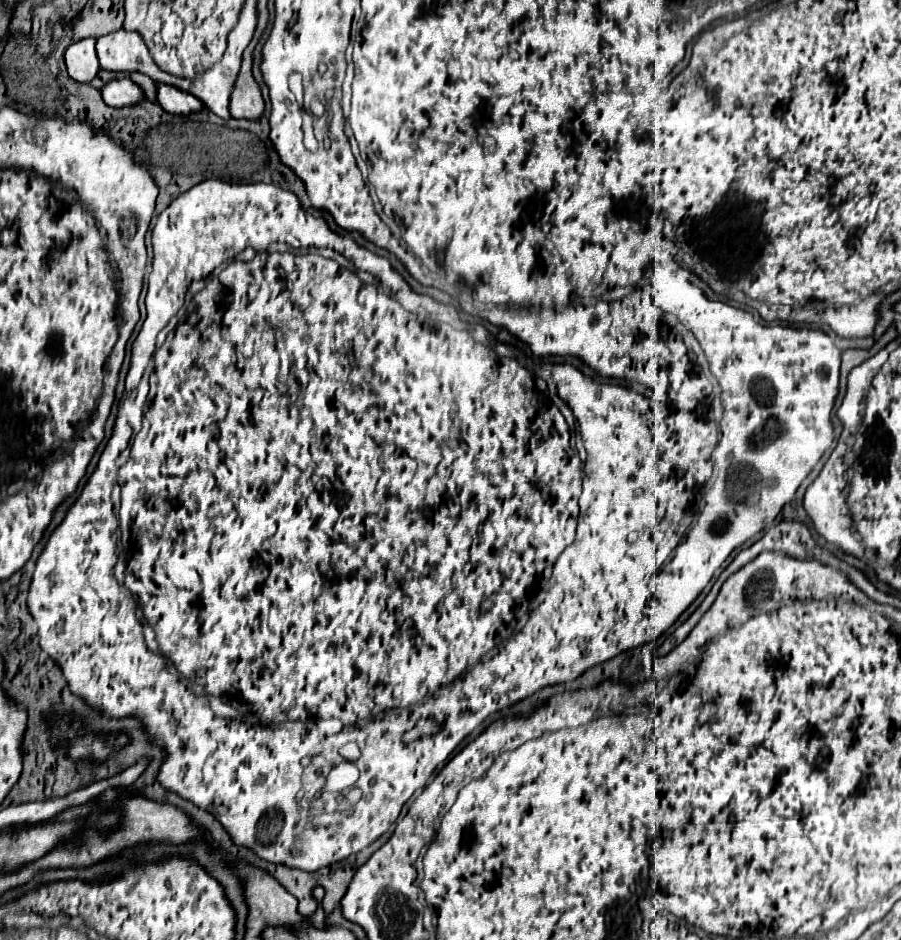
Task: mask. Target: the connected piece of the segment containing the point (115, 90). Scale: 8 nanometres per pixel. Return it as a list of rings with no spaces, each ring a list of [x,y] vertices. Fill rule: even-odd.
[[[117,78],[109,84],[105,84],[101,94],[103,94],[103,100],[113,108],[133,106],[133,104],[139,104],[145,100],[143,88],[139,84],[135,84],[131,78]]]

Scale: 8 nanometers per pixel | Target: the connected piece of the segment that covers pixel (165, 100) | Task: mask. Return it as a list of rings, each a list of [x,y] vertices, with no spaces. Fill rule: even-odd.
[[[159,84],[157,86],[159,92],[159,104],[165,112],[169,114],[179,114],[179,116],[187,116],[187,114],[195,114],[205,110],[205,104],[201,100],[197,100],[193,94],[183,92],[179,88],[173,88],[169,84]]]

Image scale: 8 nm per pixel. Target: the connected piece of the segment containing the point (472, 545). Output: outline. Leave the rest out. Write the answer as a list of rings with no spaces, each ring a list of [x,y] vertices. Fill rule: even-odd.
[[[209,178],[209,180],[203,180],[203,182],[199,182],[199,184],[197,184],[197,186],[193,186],[193,188],[191,188],[191,190],[187,190],[187,192],[185,192],[185,194],[181,194],[181,196],[177,196],[177,198],[175,198],[175,200],[173,200],[173,201],[172,201],[172,202],[171,202],[171,204],[170,204],[170,205],[169,205],[169,206],[168,206],[168,207],[167,207],[167,208],[166,208],[166,209],[165,209],[165,210],[164,210],[164,211],[163,211],[163,214],[161,214],[161,216],[159,216],[159,222],[157,222],[157,224],[155,224],[155,228],[153,228],[153,272],[151,272],[151,278],[149,278],[149,290],[147,290],[147,318],[145,318],[145,322],[143,322],[143,326],[141,326],[141,332],[139,332],[139,336],[137,336],[137,338],[135,338],[135,342],[133,342],[133,350],[131,350],[131,367],[130,367],[130,369],[129,369],[129,372],[128,372],[128,375],[127,375],[127,377],[126,377],[126,379],[125,379],[125,380],[126,380],[126,384],[128,384],[128,383],[129,383],[129,382],[130,382],[130,381],[131,381],[131,380],[132,380],[132,384],[137,384],[137,383],[136,383],[136,382],[138,382],[138,384],[139,384],[139,391],[138,391],[138,394],[137,394],[137,396],[136,396],[136,398],[130,398],[130,396],[129,396],[129,395],[130,395],[130,392],[128,392],[128,391],[127,391],[127,390],[125,390],[125,391],[124,391],[124,395],[123,395],[123,397],[122,397],[122,399],[121,399],[121,401],[120,401],[120,404],[119,404],[119,407],[118,407],[118,414],[117,414],[117,418],[116,418],[116,420],[115,420],[115,425],[114,425],[114,426],[113,426],[113,434],[111,434],[111,438],[109,438],[109,442],[107,442],[107,446],[105,446],[105,450],[103,450],[103,452],[101,452],[101,458],[99,458],[99,464],[97,464],[97,468],[95,468],[95,472],[93,472],[93,474],[91,474],[91,476],[89,476],[89,480],[87,480],[87,484],[85,484],[85,488],[83,488],[83,490],[81,490],[81,494],[79,494],[79,498],[77,498],[77,500],[75,500],[75,502],[73,502],[73,504],[71,504],[71,506],[69,506],[69,510],[67,510],[67,514],[65,514],[65,518],[63,518],[63,522],[61,522],[61,524],[59,524],[59,526],[57,526],[57,528],[55,528],[55,530],[53,530],[53,534],[51,534],[51,536],[49,536],[49,540],[47,540],[47,544],[45,544],[45,548],[43,548],[43,552],[41,552],[41,554],[39,554],[39,558],[37,558],[37,568],[35,568],[35,574],[33,574],[33,578],[31,578],[31,586],[29,586],[29,596],[27,596],[27,606],[29,606],[29,612],[31,612],[31,616],[33,616],[33,622],[35,622],[35,624],[37,624],[37,640],[39,640],[39,646],[41,646],[41,648],[43,648],[43,650],[45,650],[45,652],[47,652],[47,654],[49,654],[49,658],[53,658],[53,660],[55,660],[55,662],[57,662],[57,664],[59,664],[59,666],[61,666],[61,670],[63,670],[63,676],[65,676],[65,680],[67,680],[67,686],[69,686],[69,690],[71,690],[71,692],[73,692],[73,694],[75,694],[75,696],[79,696],[79,698],[81,698],[81,700],[83,700],[83,702],[87,702],[87,704],[89,704],[89,706],[91,706],[91,708],[95,708],[95,710],[99,710],[99,712],[103,712],[103,714],[109,714],[109,718],[111,718],[111,720],[119,720],[119,718],[123,718],[123,716],[129,716],[129,718],[135,718],[135,720],[139,720],[139,722],[141,722],[141,724],[143,724],[143,726],[145,726],[145,730],[147,730],[147,744],[149,744],[149,746],[155,746],[155,748],[159,748],[159,750],[163,750],[163,752],[165,752],[165,760],[163,760],[163,764],[161,764],[161,768],[159,768],[159,772],[157,772],[157,782],[159,782],[159,784],[161,784],[161,786],[163,786],[163,788],[165,788],[165,790],[169,790],[169,792],[175,792],[175,794],[177,794],[177,796],[181,796],[181,798],[185,798],[185,800],[189,800],[189,802],[193,802],[193,804],[195,804],[195,806],[199,806],[199,808],[205,808],[205,810],[209,810],[209,812],[211,812],[211,814],[213,814],[213,816],[215,816],[215,818],[217,818],[217,820],[219,820],[219,822],[221,822],[221,824],[223,824],[223,828],[225,828],[225,830],[227,830],[227,834],[229,834],[229,836],[231,836],[231,840],[233,840],[233,844],[235,844],[235,846],[243,846],[243,848],[249,848],[249,850],[253,850],[253,852],[255,852],[255,854],[257,854],[257,856],[259,856],[259,858],[261,858],[261,860],[265,860],[265,862],[271,862],[271,864],[285,864],[285,866],[289,866],[289,868],[297,868],[297,870],[303,870],[303,872],[315,872],[315,870],[319,870],[319,868],[325,868],[325,866],[331,866],[331,864],[337,864],[337,862],[343,862],[343,860],[345,860],[345,858],[349,858],[349,856],[353,856],[353,854],[357,854],[357,852],[361,852],[361,850],[363,850],[363,848],[367,848],[367,846],[369,846],[369,844],[373,844],[373,842],[375,842],[375,840],[377,840],[377,838],[381,838],[381,836],[383,836],[383,834],[385,834],[385,832],[387,832],[387,830],[389,830],[389,826],[391,826],[391,822],[395,822],[395,820],[397,820],[397,818],[399,818],[399,814],[401,814],[401,806],[403,806],[403,804],[405,804],[405,802],[407,802],[407,800],[409,800],[409,798],[411,798],[411,796],[413,796],[413,794],[415,794],[415,792],[417,792],[417,790],[419,790],[419,788],[421,788],[421,786],[425,786],[425,784],[427,784],[427,780],[429,780],[429,778],[431,778],[431,774],[433,774],[433,772],[435,772],[435,770],[437,770],[437,768],[439,768],[439,766],[441,766],[441,764],[443,764],[443,762],[445,762],[445,760],[447,760],[447,758],[449,758],[449,756],[451,756],[451,752],[453,752],[453,750],[455,750],[455,748],[457,748],[457,746],[459,746],[459,744],[461,744],[461,742],[463,742],[463,738],[465,738],[465,736],[467,736],[467,734],[471,734],[471,732],[473,732],[473,730],[475,730],[475,728],[477,728],[477,726],[479,726],[479,724],[481,724],[481,722],[483,722],[483,720],[485,720],[485,718],[487,718],[487,716],[489,716],[489,714],[493,714],[493,712],[497,712],[497,710],[501,710],[501,708],[505,708],[505,706],[511,706],[511,704],[515,704],[515,702],[519,702],[519,700],[523,700],[523,698],[527,698],[527,696],[529,696],[529,694],[533,694],[533,692],[537,692],[537,690],[541,690],[541,688],[545,688],[545,686],[549,686],[549,684],[559,684],[559,682],[567,682],[567,680],[575,680],[575,678],[577,678],[577,676],[581,676],[581,674],[583,674],[583,672],[585,672],[585,670],[587,670],[587,668],[591,668],[591,666],[595,666],[595,664],[601,664],[601,662],[605,662],[605,660],[609,660],[609,658],[613,658],[613,656],[617,656],[617,654],[621,654],[621,652],[625,652],[625,650],[631,650],[631,648],[635,648],[635,646],[643,646],[643,644],[647,644],[647,642],[651,642],[651,640],[655,640],[655,638],[659,638],[659,636],[661,636],[661,634],[663,634],[663,632],[665,632],[665,630],[667,630],[667,628],[669,628],[669,626],[671,626],[671,624],[673,624],[673,622],[675,622],[675,620],[677,620],[677,618],[679,618],[679,614],[681,614],[681,612],[685,612],[685,610],[687,610],[687,608],[689,608],[689,604],[691,604],[691,602],[693,602],[693,600],[695,600],[695,598],[697,598],[697,596],[699,596],[699,594],[701,594],[701,592],[703,592],[703,588],[705,588],[705,586],[707,586],[707,584],[709,584],[709,580],[711,580],[711,578],[713,578],[713,574],[715,574],[715,572],[717,572],[717,570],[719,570],[719,566],[721,566],[721,564],[723,564],[723,562],[725,562],[725,560],[727,560],[727,556],[729,556],[729,554],[731,554],[731,552],[733,552],[733,550],[735,550],[735,548],[739,548],[739,546],[741,546],[741,544],[745,544],[745,542],[747,542],[747,540],[751,540],[751,538],[753,538],[753,536],[755,536],[755,534],[757,534],[757,532],[761,532],[761,530],[763,530],[763,528],[765,528],[765,526],[767,526],[767,524],[771,524],[771,522],[773,522],[773,520],[775,520],[775,518],[777,518],[777,514],[779,514],[779,512],[781,512],[781,508],[783,508],[783,506],[785,506],[785,504],[787,504],[787,502],[791,502],[791,500],[793,500],[793,496],[795,496],[795,490],[797,490],[797,488],[799,488],[799,484],[801,484],[801,482],[803,482],[803,480],[805,480],[805,478],[807,478],[807,474],[809,474],[809,472],[811,472],[811,470],[813,470],[813,466],[815,466],[815,464],[817,464],[817,460],[819,460],[819,458],[821,458],[821,456],[823,456],[823,452],[825,452],[825,450],[827,450],[827,448],[829,448],[829,446],[831,446],[831,442],[833,442],[833,434],[831,434],[831,432],[833,432],[833,428],[831,428],[831,410],[833,410],[833,402],[835,402],[835,396],[837,396],[837,392],[839,392],[839,364],[841,364],[841,350],[839,350],[839,348],[837,348],[837,346],[835,346],[835,342],[833,342],[833,340],[831,340],[831,338],[829,338],[829,336],[827,336],[827,334],[825,334],[825,332],[821,332],[821,330],[797,330],[797,328],[789,328],[789,326],[781,326],[781,324],[777,324],[777,326],[763,326],[763,324],[759,324],[759,322],[757,322],[757,320],[755,320],[755,316],[753,316],[753,314],[751,314],[751,312],[747,312],[747,310],[739,310],[739,308],[733,308],[733,306],[727,306],[727,304],[725,304],[725,302],[719,302],[719,300],[709,300],[709,298],[707,298],[707,296],[703,296],[703,298],[701,298],[701,300],[695,300],[695,302],[693,302],[693,304],[691,304],[691,308],[689,308],[689,310],[681,310],[681,314],[679,314],[679,316],[677,316],[677,318],[679,318],[679,322],[681,322],[681,324],[683,324],[683,326],[685,326],[685,328],[687,328],[687,330],[691,330],[691,332],[693,332],[693,336],[695,336],[695,338],[697,338],[697,340],[699,340],[699,344],[701,344],[701,348],[703,348],[703,352],[705,352],[705,358],[707,358],[707,362],[709,362],[709,368],[711,368],[711,372],[713,372],[713,376],[715,376],[715,378],[717,378],[717,382],[719,382],[719,386],[721,386],[721,402],[723,402],[723,418],[721,418],[721,422],[719,422],[719,442],[709,442],[709,440],[675,440],[675,436],[671,436],[671,434],[675,434],[675,432],[669,432],[669,434],[667,434],[667,420],[669,420],[669,410],[667,410],[667,408],[665,408],[665,406],[661,406],[661,404],[659,404],[659,402],[657,402],[657,400],[651,400],[651,398],[647,398],[647,396],[643,396],[643,394],[639,394],[639,392],[635,392],[635,390],[631,390],[631,388],[625,388],[625,386],[619,386],[619,384],[601,384],[601,382],[597,382],[597,381],[595,381],[595,380],[591,380],[591,378],[589,378],[589,376],[581,376],[581,374],[583,374],[583,372],[579,372],[579,370],[577,370],[577,368],[575,368],[575,366],[573,366],[573,364],[545,364],[545,365],[543,365],[543,364],[542,364],[542,365],[541,365],[541,376],[543,376],[543,374],[544,374],[544,370],[545,370],[545,378],[544,378],[544,380],[545,380],[545,381],[546,381],[546,383],[547,383],[547,386],[548,386],[548,388],[549,388],[549,394],[550,394],[550,395],[551,395],[551,400],[549,400],[549,398],[547,398],[547,400],[545,400],[545,398],[543,398],[543,396],[541,396],[541,392],[539,392],[539,388],[537,388],[537,380],[535,380],[535,376],[533,376],[533,374],[531,374],[531,372],[529,372],[529,370],[527,370],[527,368],[523,368],[523,366],[521,366],[521,364],[519,364],[519,362],[517,362],[517,360],[515,360],[515,358],[509,358],[509,356],[511,356],[511,355],[512,355],[512,351],[510,351],[510,350],[518,350],[518,349],[517,349],[517,348],[515,348],[515,347],[513,347],[513,346],[512,346],[512,345],[510,345],[510,344],[506,344],[506,343],[501,343],[501,342],[497,342],[497,343],[496,343],[496,345],[498,345],[498,346],[495,346],[495,350],[493,350],[493,348],[487,348],[487,346],[485,346],[485,344],[481,344],[481,342],[475,342],[475,340],[473,340],[473,336],[471,336],[471,334],[469,334],[469,332],[467,332],[467,330],[455,330],[455,328],[453,328],[453,326],[449,326],[449,324],[443,324],[443,322],[441,322],[441,326],[425,326],[425,324],[421,324],[421,318],[423,318],[423,316],[415,316],[415,314],[417,314],[417,312],[419,312],[419,310],[423,310],[423,308],[425,308],[425,310],[427,310],[427,312],[431,312],[431,314],[451,314],[451,322],[455,322],[455,326],[457,326],[457,324],[461,324],[461,320],[459,320],[459,316],[457,316],[457,312],[455,312],[455,308],[453,308],[453,306],[447,306],[447,304],[441,304],[441,302],[437,302],[437,300],[433,300],[433,298],[429,298],[429,296],[425,296],[425,294],[417,294],[417,292],[413,292],[413,290],[411,290],[411,286],[409,286],[409,284],[407,284],[407,282],[405,282],[405,280],[403,280],[403,276],[401,276],[401,274],[397,274],[397,272],[395,272],[395,270],[393,270],[393,268],[391,268],[391,264],[389,264],[389,260],[387,260],[387,258],[381,258],[381,256],[377,256],[377,254],[375,254],[375,252],[371,252],[371,250],[367,250],[367,248],[365,248],[365,246],[359,246],[359,244],[357,244],[357,242],[355,242],[355,240],[353,240],[353,238],[343,238],[343,236],[341,236],[341,234],[337,234],[337,232],[333,232],[333,230],[331,230],[331,228],[329,228],[329,226],[327,226],[327,222],[325,222],[325,220],[323,220],[323,218],[321,218],[321,216],[313,216],[313,214],[311,214],[311,212],[307,212],[307,210],[305,210],[305,208],[303,208],[303,206],[301,206],[301,204],[299,204],[299,200],[297,200],[297,196],[295,196],[295,194],[293,194],[293,192],[289,192],[289,190],[285,190],[285,189],[282,189],[282,188],[281,188],[281,187],[278,187],[278,185],[273,185],[273,184],[266,184],[266,183],[263,183],[263,182],[259,182],[259,183],[254,183],[254,184],[229,184],[229,182],[223,182],[223,180],[217,180],[217,178]],[[271,242],[287,242],[287,244],[289,244],[289,246],[293,246],[293,248],[307,248],[307,246],[311,246],[311,244],[313,244],[313,246],[327,246],[327,248],[333,248],[333,250],[337,250],[337,252],[345,252],[345,256],[347,256],[347,258],[351,258],[351,260],[353,260],[353,262],[355,262],[355,266],[357,266],[357,268],[361,268],[361,270],[365,270],[365,272],[371,272],[371,274],[373,274],[373,276],[377,276],[377,278],[379,278],[379,280],[381,280],[381,282],[383,282],[383,288],[385,288],[385,290],[389,290],[389,292],[391,292],[391,296],[395,296],[395,298],[397,298],[397,300],[399,300],[399,302],[401,302],[401,304],[405,304],[405,308],[409,308],[409,312],[407,312],[407,310],[405,310],[405,308],[403,308],[403,306],[401,306],[401,304],[399,304],[399,302],[397,302],[397,300],[393,300],[393,298],[391,298],[391,296],[389,296],[389,294],[385,294],[385,292],[383,292],[383,290],[381,290],[381,288],[379,288],[379,286],[375,286],[375,284],[367,284],[367,282],[363,282],[363,280],[361,280],[361,278],[359,278],[359,276],[357,276],[357,272],[341,272],[341,266],[339,266],[339,264],[337,264],[337,262],[335,262],[335,260],[331,260],[331,258],[323,258],[323,256],[317,256],[317,254],[313,254],[313,255],[306,255],[306,253],[305,253],[305,254],[291,254],[291,252],[273,252],[273,254],[269,254],[269,252],[261,252],[261,254],[257,254],[257,256],[255,256],[255,255],[256,255],[256,251],[255,251],[255,250],[265,250],[265,248],[267,248],[267,246],[269,246],[269,244],[271,244]],[[235,254],[238,254],[238,255],[237,255],[237,257],[236,257],[236,259],[237,259],[237,260],[233,260],[233,262],[231,262],[231,264],[229,264],[229,266],[227,266],[227,268],[225,268],[225,270],[223,270],[223,272],[219,272],[219,274],[215,274],[215,276],[213,276],[213,288],[209,288],[209,298],[201,298],[201,310],[187,310],[187,312],[185,312],[185,316],[181,316],[181,320],[179,320],[179,324],[177,324],[177,328],[175,328],[175,330],[173,330],[173,332],[171,332],[171,334],[167,334],[167,340],[165,340],[165,344],[163,344],[163,346],[161,346],[161,348],[159,348],[159,350],[157,350],[157,352],[155,352],[155,368],[154,368],[154,367],[151,367],[151,369],[149,369],[149,371],[148,371],[148,372],[146,372],[146,373],[145,373],[145,370],[146,370],[146,367],[147,367],[147,360],[149,360],[149,356],[151,356],[151,354],[153,354],[153,350],[155,350],[155,336],[157,336],[157,334],[159,334],[159,332],[161,332],[161,330],[163,330],[163,328],[165,328],[165,326],[167,326],[167,322],[169,322],[169,320],[171,320],[171,316],[175,316],[175,314],[177,314],[177,312],[179,312],[179,310],[181,310],[181,308],[183,308],[183,304],[185,304],[185,292],[187,292],[187,288],[189,288],[189,284],[191,284],[191,280],[199,280],[199,278],[203,278],[203,276],[209,276],[209,274],[211,274],[211,272],[213,272],[213,270],[215,270],[215,268],[217,268],[217,266],[221,266],[221,264],[223,264],[223,262],[227,262],[227,260],[229,260],[229,258],[233,258],[233,256],[235,256]],[[148,392],[149,392],[149,408],[147,408],[147,414],[145,414],[145,418],[143,418],[143,409],[137,409],[137,408],[141,408],[141,407],[144,407],[144,405],[145,405],[145,403],[146,403],[146,401],[147,401],[147,396],[148,396]],[[142,418],[143,418],[143,428],[142,428],[142,425],[131,425],[131,426],[132,426],[132,428],[133,428],[133,432],[134,432],[134,433],[133,433],[133,435],[135,435],[135,434],[137,434],[137,433],[138,433],[138,432],[139,432],[139,431],[140,431],[140,430],[141,430],[141,432],[139,432],[139,434],[137,434],[137,436],[135,436],[135,438],[133,438],[133,446],[131,446],[131,452],[130,452],[130,449],[129,449],[129,448],[127,448],[127,449],[125,449],[125,450],[124,450],[124,451],[123,451],[123,452],[122,452],[122,453],[121,453],[121,454],[120,454],[120,455],[119,455],[119,452],[121,452],[121,450],[123,450],[123,448],[125,448],[125,446],[127,446],[127,442],[129,442],[129,436],[131,436],[131,426],[129,426],[129,421],[142,421]],[[575,418],[577,418],[577,422],[579,422],[579,426],[581,426],[581,430],[583,430],[583,434],[581,434],[581,436],[583,436],[583,440],[585,440],[585,448],[584,448],[584,445],[583,445],[583,440],[582,440],[582,438],[581,438],[581,436],[580,436],[580,435],[578,435],[578,436],[577,436],[577,438],[575,438],[575,432],[573,432],[573,434],[571,434],[571,430],[574,430],[574,429],[575,429],[575,427],[576,427],[576,420],[575,420]],[[115,458],[117,458],[117,459],[116,459],[116,462],[125,462],[125,464],[123,464],[123,466],[121,466],[121,470],[119,470],[119,480],[117,480],[117,466],[115,466]],[[649,458],[653,458],[653,460],[655,460],[655,464],[657,464],[657,466],[655,466],[655,468],[657,468],[657,472],[659,472],[659,474],[661,474],[661,476],[659,476],[659,474],[649,474]],[[707,478],[709,478],[709,480],[711,480],[711,482],[713,482],[713,486],[711,486],[711,488],[709,488],[709,486],[705,486],[705,482],[707,482]],[[703,486],[705,486],[705,488],[707,488],[707,492],[709,492],[709,494],[707,494],[707,498],[705,498],[705,506],[703,506],[703,512],[701,512],[701,516],[699,516],[699,520],[697,520],[697,518],[695,518],[695,510],[697,510],[697,508],[695,508],[695,498],[697,498],[697,496],[699,496],[699,492],[701,492],[701,490],[703,490]],[[120,493],[121,493],[121,510],[119,510],[119,520],[121,520],[121,528],[123,528],[123,530],[129,530],[129,532],[131,532],[131,546],[133,546],[133,552],[131,552],[131,558],[129,558],[129,562],[127,562],[127,560],[126,560],[126,557],[125,557],[125,556],[124,556],[124,555],[121,555],[121,556],[120,556],[120,557],[119,557],[119,559],[118,559],[118,561],[117,561],[117,546],[115,546],[115,540],[117,540],[117,538],[115,538],[115,526],[117,526],[117,520],[115,520],[115,514],[113,514],[113,504],[111,504],[111,499],[112,499],[112,500],[113,500],[113,501],[114,501],[114,502],[115,502],[115,503],[116,503],[116,504],[115,504],[115,506],[116,506],[116,505],[117,505],[117,507],[118,507],[118,506],[119,506],[119,503],[120,503]],[[631,530],[639,530],[639,540],[637,540],[637,541],[630,541],[630,533],[629,533],[629,532],[631,532]],[[671,550],[673,550],[673,558],[671,558],[671,560],[669,560],[669,562],[667,562],[667,564],[663,564],[663,562],[665,562],[665,558],[667,558],[667,556],[669,556],[669,554],[671,554]],[[124,578],[125,578],[125,584],[127,584],[127,590],[131,590],[131,592],[133,592],[133,594],[135,594],[135,596],[137,596],[137,602],[139,602],[139,606],[141,606],[141,612],[143,612],[143,618],[145,618],[145,622],[147,622],[147,624],[145,624],[145,625],[143,625],[143,626],[142,626],[142,627],[143,627],[143,630],[144,630],[144,638],[145,638],[145,640],[143,640],[143,632],[141,632],[141,626],[139,626],[139,624],[137,624],[137,620],[135,620],[135,600],[133,600],[133,596],[129,596],[129,592],[125,592],[125,586],[121,586],[121,584],[117,584],[117,581],[118,581],[118,582],[120,582],[120,583],[123,583],[123,582],[124,582]],[[183,676],[185,676],[185,678],[187,678],[187,680],[189,680],[189,682],[197,682],[197,684],[199,684],[199,686],[201,686],[201,688],[203,688],[203,690],[205,690],[205,692],[209,692],[209,694],[211,694],[211,696],[215,696],[215,698],[221,698],[221,700],[225,700],[225,702],[229,702],[229,704],[231,704],[231,706],[233,706],[233,708],[235,708],[235,710],[239,710],[239,708],[241,708],[241,712],[249,712],[249,714],[257,714],[257,716],[259,716],[259,720],[263,720],[263,718],[269,718],[269,720],[271,720],[271,722],[273,722],[273,724],[271,724],[271,728],[265,728],[265,724],[257,724],[257,720],[245,720],[245,716],[243,716],[243,714],[237,714],[237,712],[227,712],[227,714],[221,714],[221,716],[219,716],[219,714],[217,714],[217,712],[215,712],[215,710],[213,710],[213,708],[211,708],[211,700],[205,700],[205,696],[203,696],[203,694],[197,694],[197,692],[193,692],[193,690],[189,690],[189,688],[187,688],[187,684],[185,684],[185,680],[183,680]],[[423,698],[427,698],[427,702],[425,702],[425,704],[423,704],[423,706],[419,706],[419,708],[415,708],[415,710],[413,710],[413,708],[411,708],[411,706],[413,706],[413,704],[417,704],[417,702],[421,702],[421,700],[423,700]],[[393,710],[395,710],[395,712],[399,712],[399,716],[397,716],[397,718],[395,718],[395,720],[391,720],[391,724],[389,724],[389,722],[387,722],[387,718],[385,718],[385,716],[393,716]],[[371,716],[383,716],[383,718],[377,718],[377,720],[369,720],[369,724],[361,724],[361,718],[371,718]],[[329,718],[337,718],[337,720],[341,720],[341,722],[343,722],[343,724],[345,724],[345,726],[347,726],[347,724],[353,724],[353,722],[355,722],[355,724],[353,724],[353,726],[347,726],[347,742],[349,742],[349,740],[355,740],[355,742],[357,742],[357,744],[359,744],[359,748],[361,748],[361,756],[360,756],[360,758],[359,758],[359,760],[355,760],[355,762],[353,762],[353,764],[355,764],[355,766],[357,766],[357,768],[359,768],[359,772],[361,772],[361,776],[359,776],[359,780],[357,780],[357,786],[359,786],[359,788],[361,788],[361,792],[363,792],[363,798],[361,798],[361,800],[359,800],[359,802],[357,802],[357,804],[353,804],[353,816],[341,816],[341,812],[343,812],[343,810],[345,810],[345,808],[349,808],[349,804],[347,804],[347,802],[341,802],[341,804],[337,804],[337,802],[329,802],[329,798],[325,798],[325,796],[323,796],[323,794],[321,794],[321,780],[323,780],[323,776],[325,776],[325,772],[321,772],[321,768],[323,768],[323,770],[327,770],[327,772],[329,772],[329,770],[331,770],[331,766],[335,766],[335,764],[339,764],[339,762],[341,762],[341,760],[343,760],[343,758],[341,758],[341,756],[339,756],[339,752],[337,752],[337,748],[339,748],[339,746],[333,746],[333,740],[329,740],[329,738],[323,738],[323,742],[321,742],[321,748],[317,748],[317,744],[315,744],[315,742],[311,742],[311,744],[309,744],[309,734],[311,734],[311,732],[313,732],[313,730],[317,730],[317,724],[313,724],[313,722],[293,722],[293,724],[277,724],[277,722],[287,722],[287,720],[315,720],[315,722],[317,722],[317,720],[329,720]],[[419,718],[433,718],[433,720],[437,720],[437,722],[441,722],[441,728],[439,728],[439,730],[435,730],[435,732],[429,732],[429,734],[423,734],[423,736],[419,736],[419,738],[417,738],[417,740],[413,740],[413,742],[404,742],[404,741],[403,741],[403,740],[402,740],[402,737],[403,737],[403,735],[404,735],[404,733],[405,733],[405,732],[407,732],[407,730],[409,730],[409,728],[413,728],[413,726],[415,726],[415,722],[417,722],[417,720],[419,720]],[[321,800],[323,800],[323,804],[325,804],[325,812],[327,812],[327,814],[331,814],[331,816],[335,816],[335,818],[339,818],[339,820],[341,820],[341,822],[337,822],[337,826],[335,826],[335,822],[321,822],[321,814],[319,814],[319,804],[321,804]]]

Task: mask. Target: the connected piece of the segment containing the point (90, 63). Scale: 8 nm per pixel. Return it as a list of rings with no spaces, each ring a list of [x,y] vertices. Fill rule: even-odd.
[[[79,40],[71,44],[65,52],[67,72],[75,82],[91,82],[99,72],[99,58],[95,52],[95,40]]]

